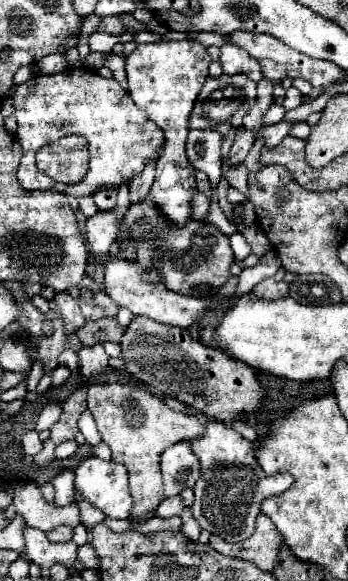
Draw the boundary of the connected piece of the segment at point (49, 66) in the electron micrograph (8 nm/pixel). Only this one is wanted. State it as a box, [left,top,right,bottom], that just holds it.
[40,56,68,76]

